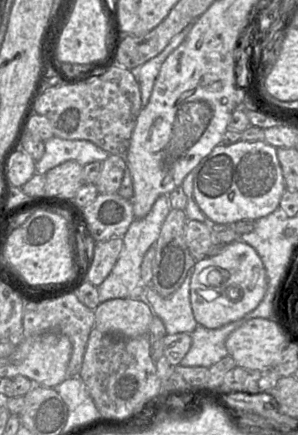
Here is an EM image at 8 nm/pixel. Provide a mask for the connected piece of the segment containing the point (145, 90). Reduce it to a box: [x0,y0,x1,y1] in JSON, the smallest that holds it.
[135,22,193,107]

